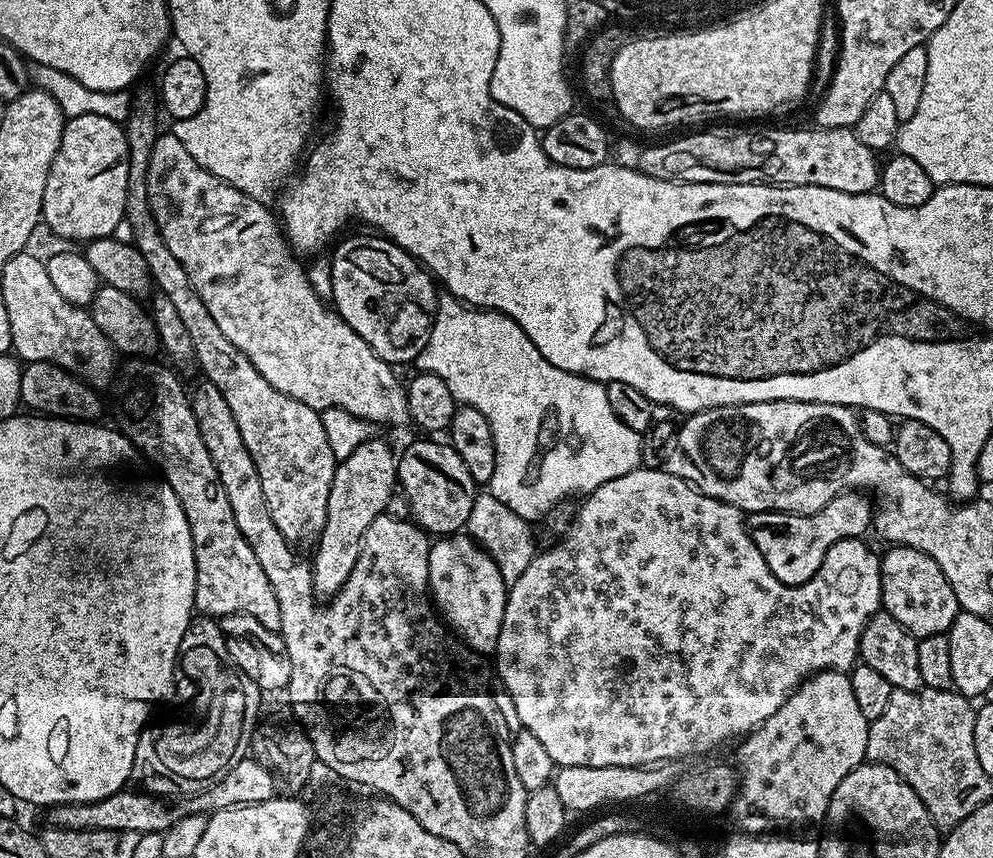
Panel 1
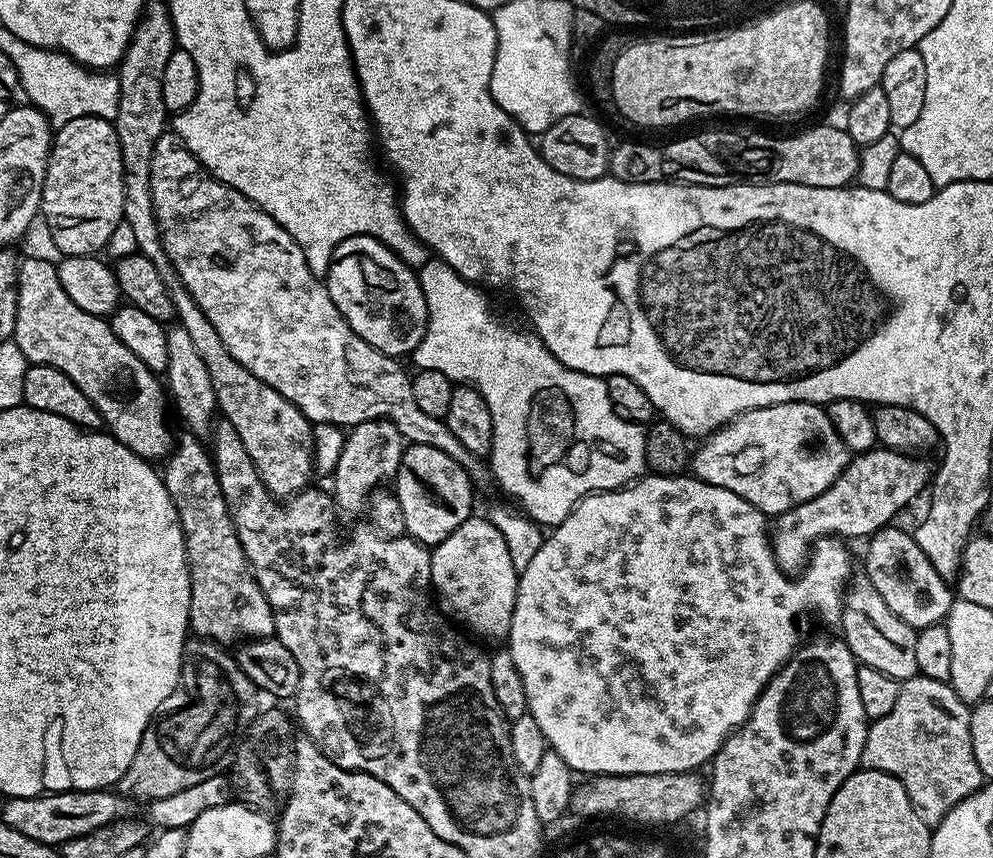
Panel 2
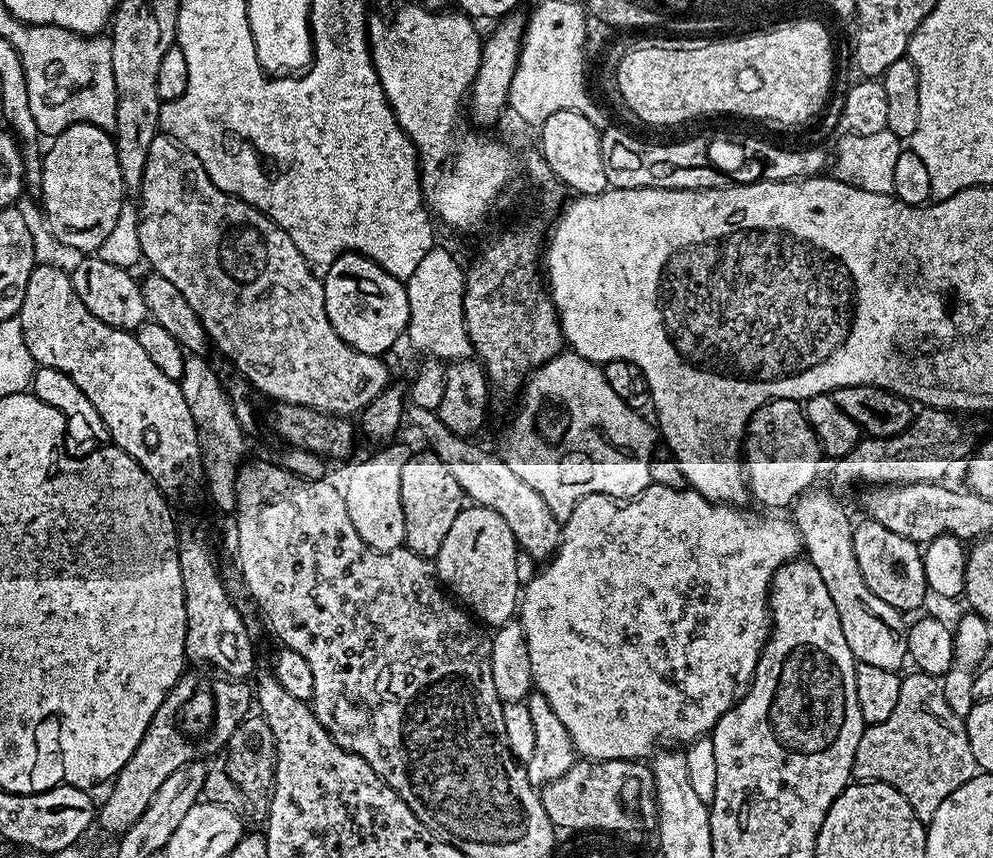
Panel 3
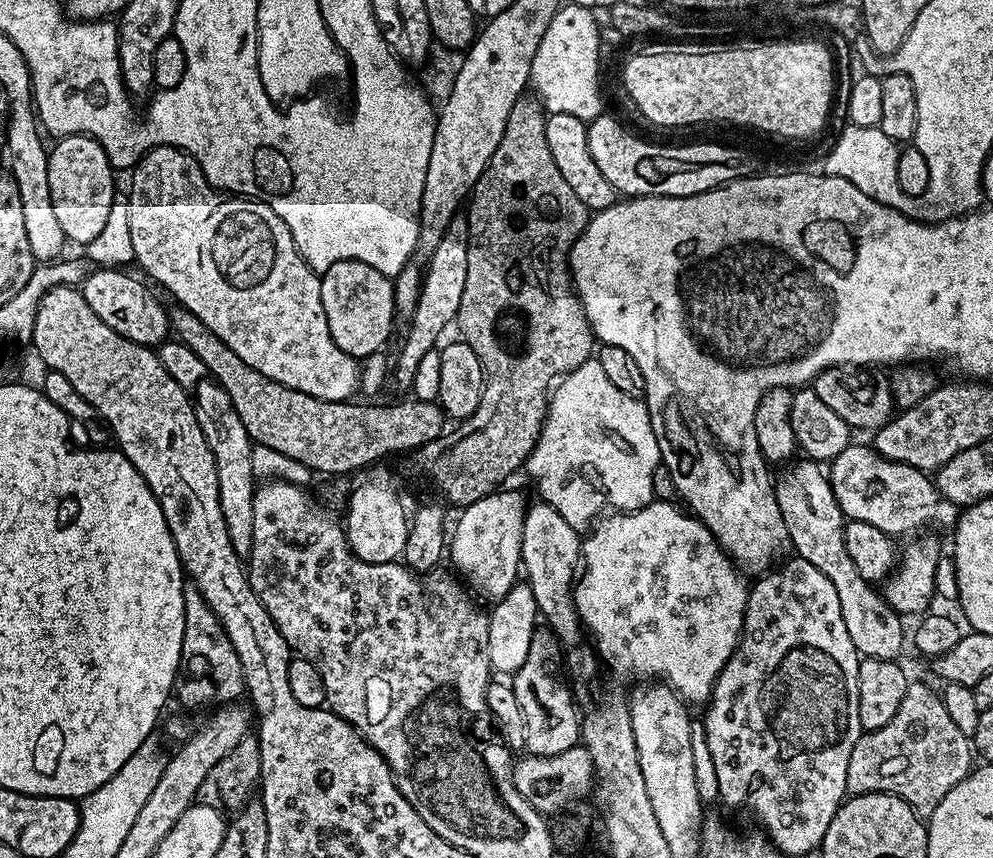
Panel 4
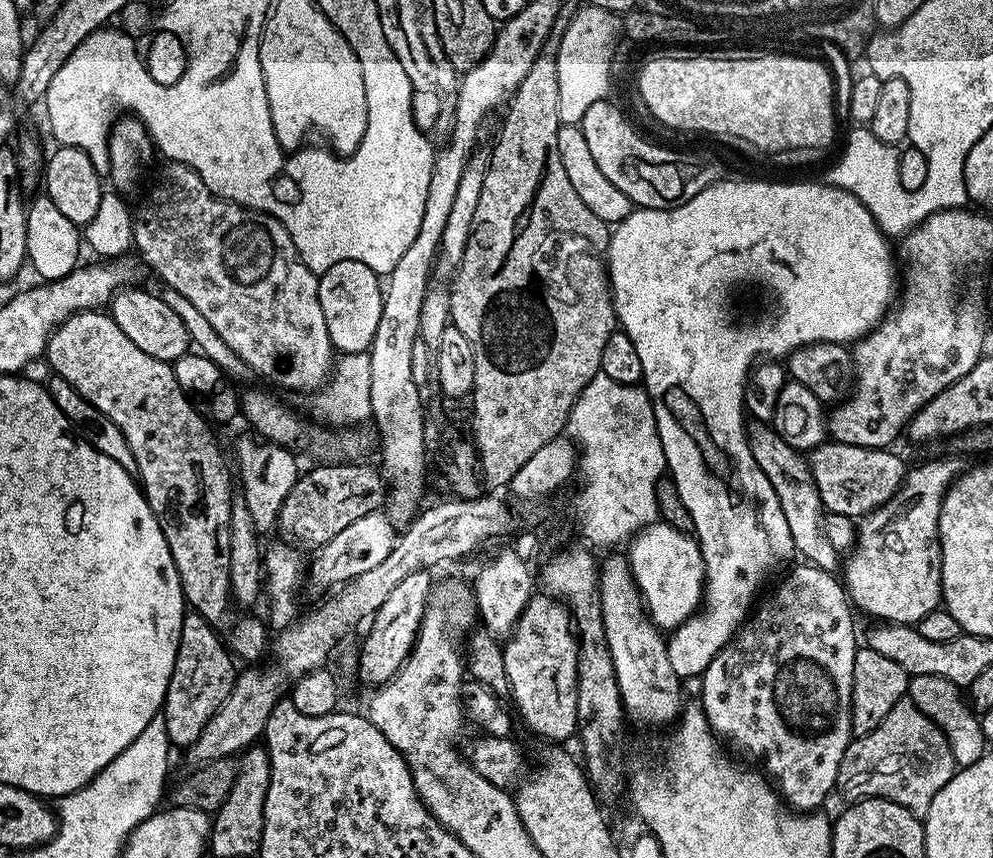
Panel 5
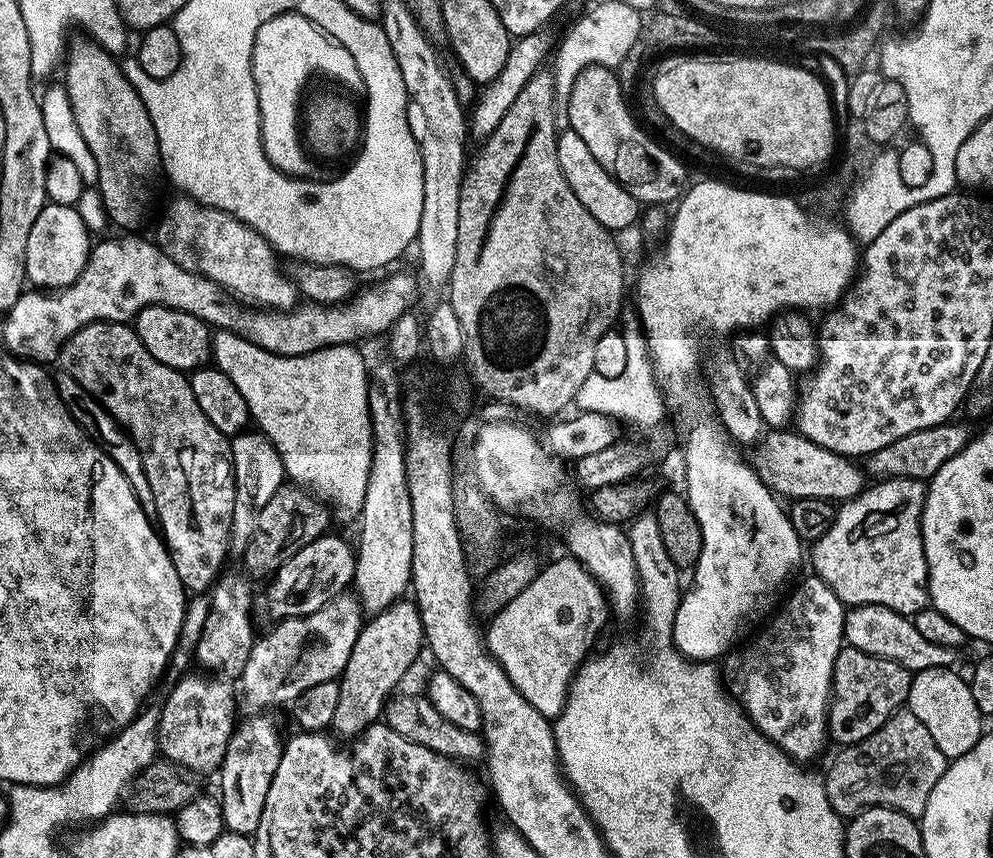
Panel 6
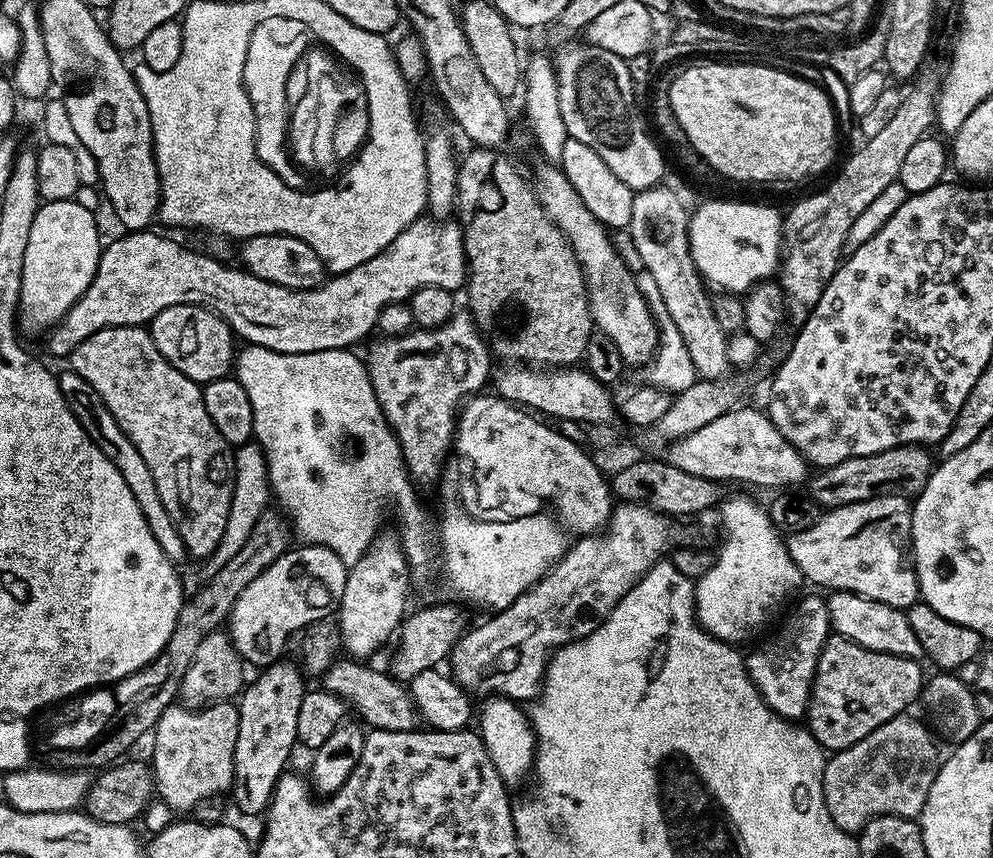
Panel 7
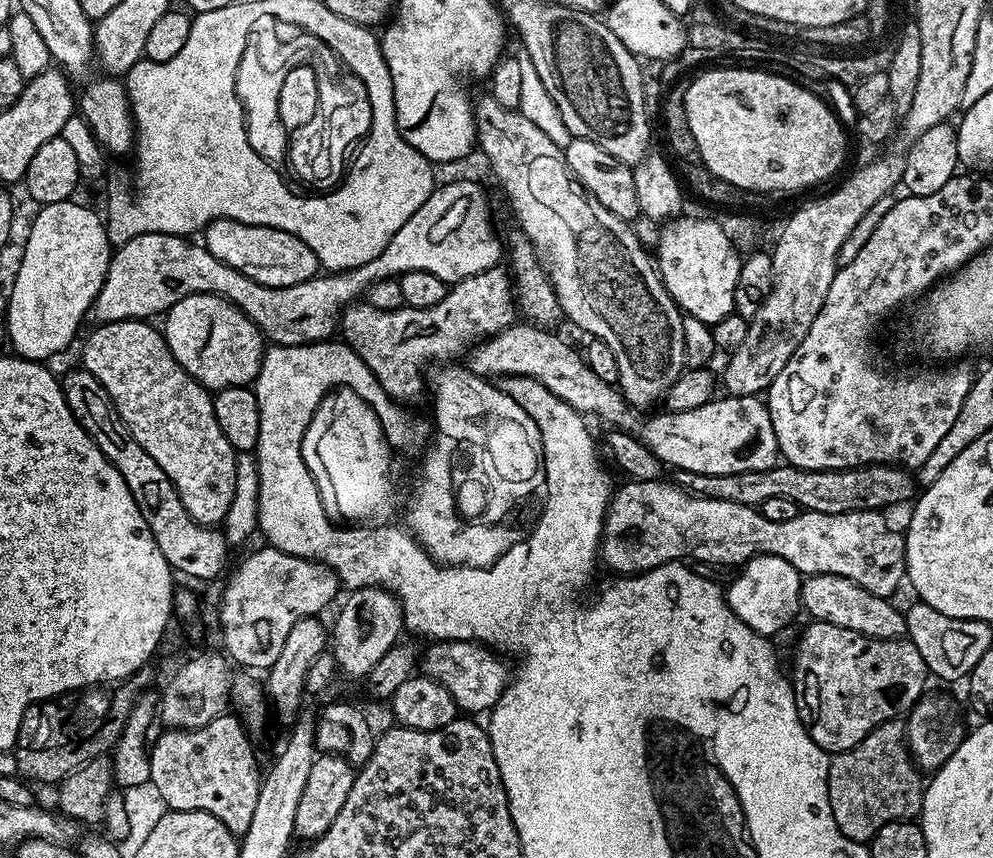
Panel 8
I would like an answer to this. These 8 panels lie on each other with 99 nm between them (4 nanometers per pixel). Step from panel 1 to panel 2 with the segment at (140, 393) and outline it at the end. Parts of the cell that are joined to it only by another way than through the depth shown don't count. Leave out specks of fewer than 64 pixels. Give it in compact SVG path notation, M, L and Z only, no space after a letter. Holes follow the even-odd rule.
M192 436L182 437L176 453L167 457L168 469L162 472L184 532L184 558L190 578L188 627L197 637L215 640L221 646L232 646L239 636L271 637L276 630L272 607L252 576L220 489L213 457L205 448Z

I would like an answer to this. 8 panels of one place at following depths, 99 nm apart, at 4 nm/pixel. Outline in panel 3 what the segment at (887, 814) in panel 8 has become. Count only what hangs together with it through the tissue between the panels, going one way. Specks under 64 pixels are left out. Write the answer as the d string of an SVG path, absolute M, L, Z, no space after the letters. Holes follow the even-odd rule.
M912 670L900 681L898 706L894 706L890 718L865 727L858 750L854 750L852 780L894 786L927 825L938 806L977 772L966 720L950 710L937 677Z

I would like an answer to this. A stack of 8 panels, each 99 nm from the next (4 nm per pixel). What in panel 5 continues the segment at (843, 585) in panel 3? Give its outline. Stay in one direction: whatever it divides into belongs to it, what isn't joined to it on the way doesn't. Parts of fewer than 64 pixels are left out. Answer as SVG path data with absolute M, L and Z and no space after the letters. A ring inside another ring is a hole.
M752 422L748 424L748 441L754 454L754 460L758 466L762 466L762 474L770 478L770 486L774 486L774 494L778 494L778 502L782 502L782 514L786 514L786 522L790 525L790 538L794 538L794 546L799 555L804 555L803 559L807 563L814 564L818 568L824 568L830 573L835 573L838 568L838 553L834 545L826 538L824 533L824 517L826 509L823 501L820 500L818 486L812 477L809 468L809 461L805 453L799 452L790 442L786 442L776 433L775 427L768 422Z

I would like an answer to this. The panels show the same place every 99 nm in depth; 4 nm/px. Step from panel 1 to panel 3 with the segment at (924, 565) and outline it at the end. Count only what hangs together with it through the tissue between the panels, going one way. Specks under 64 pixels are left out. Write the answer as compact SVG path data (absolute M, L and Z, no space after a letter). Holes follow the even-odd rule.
M869 518L862 519L852 530L854 538L854 558L858 558L858 570L862 570L862 578L866 578L866 586L882 602L894 606L901 614L909 614L915 608L924 604L924 599L929 599L928 583L926 582L926 570L924 569L924 554L921 545L910 542L910 538L902 538L902 534L894 534L894 530L888 530L878 521Z

